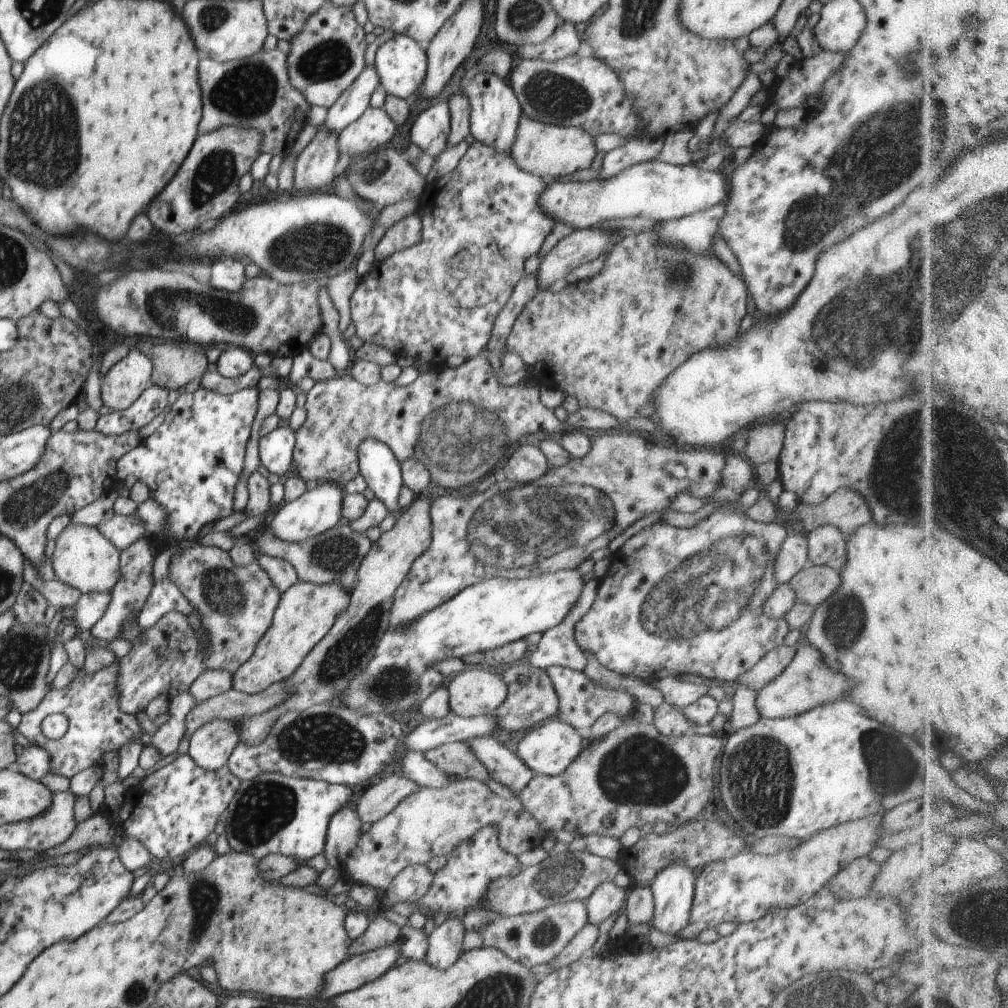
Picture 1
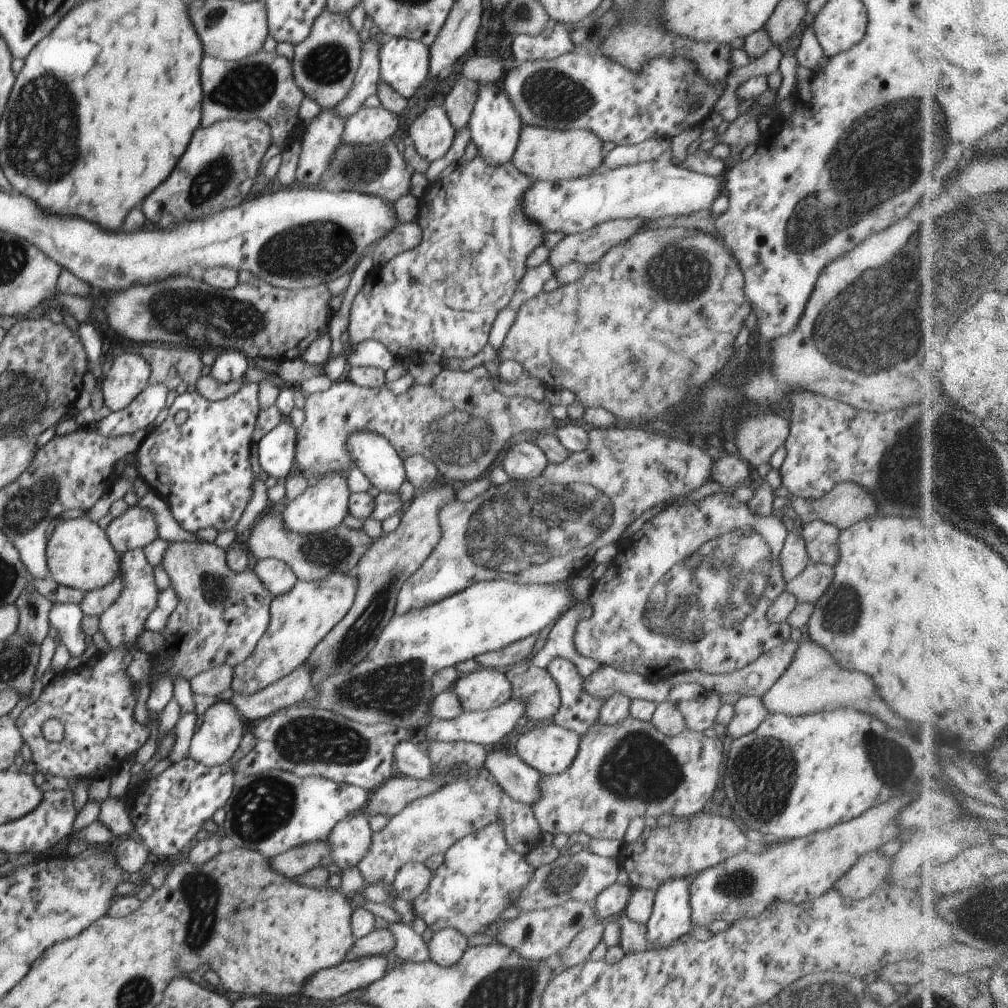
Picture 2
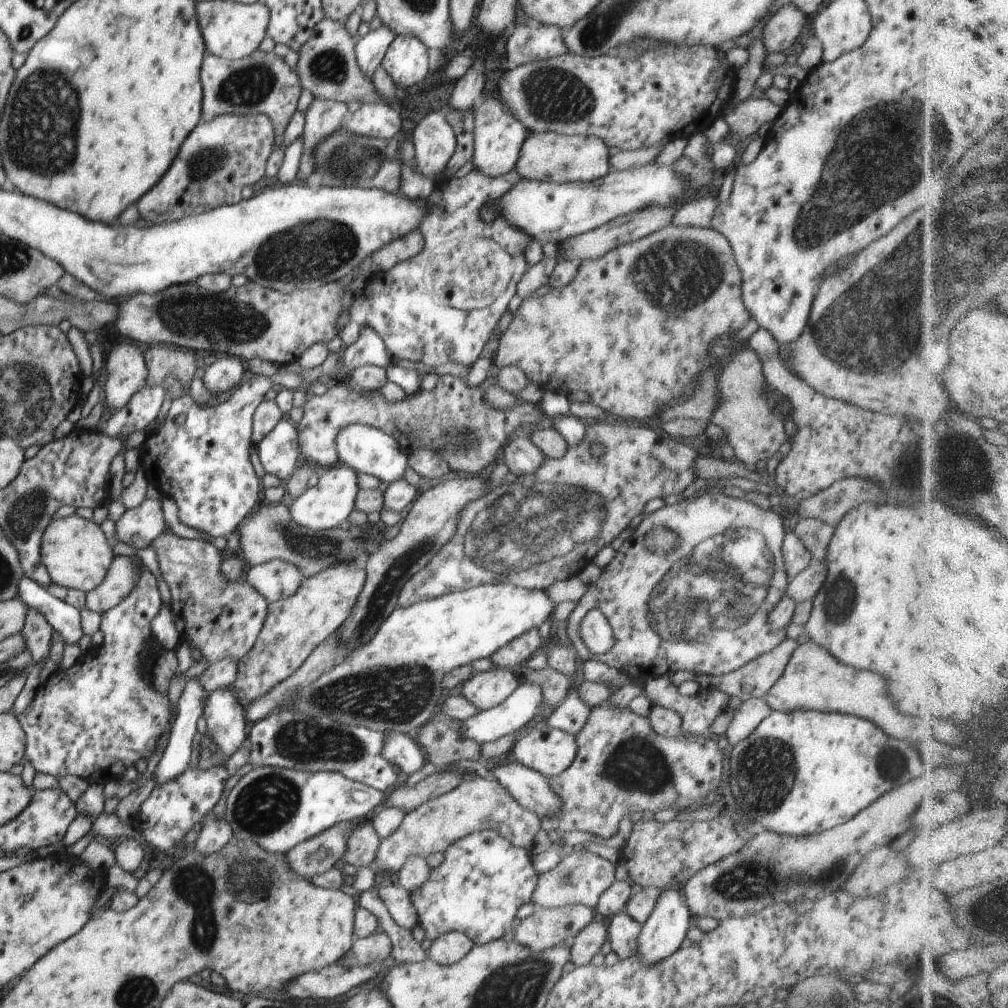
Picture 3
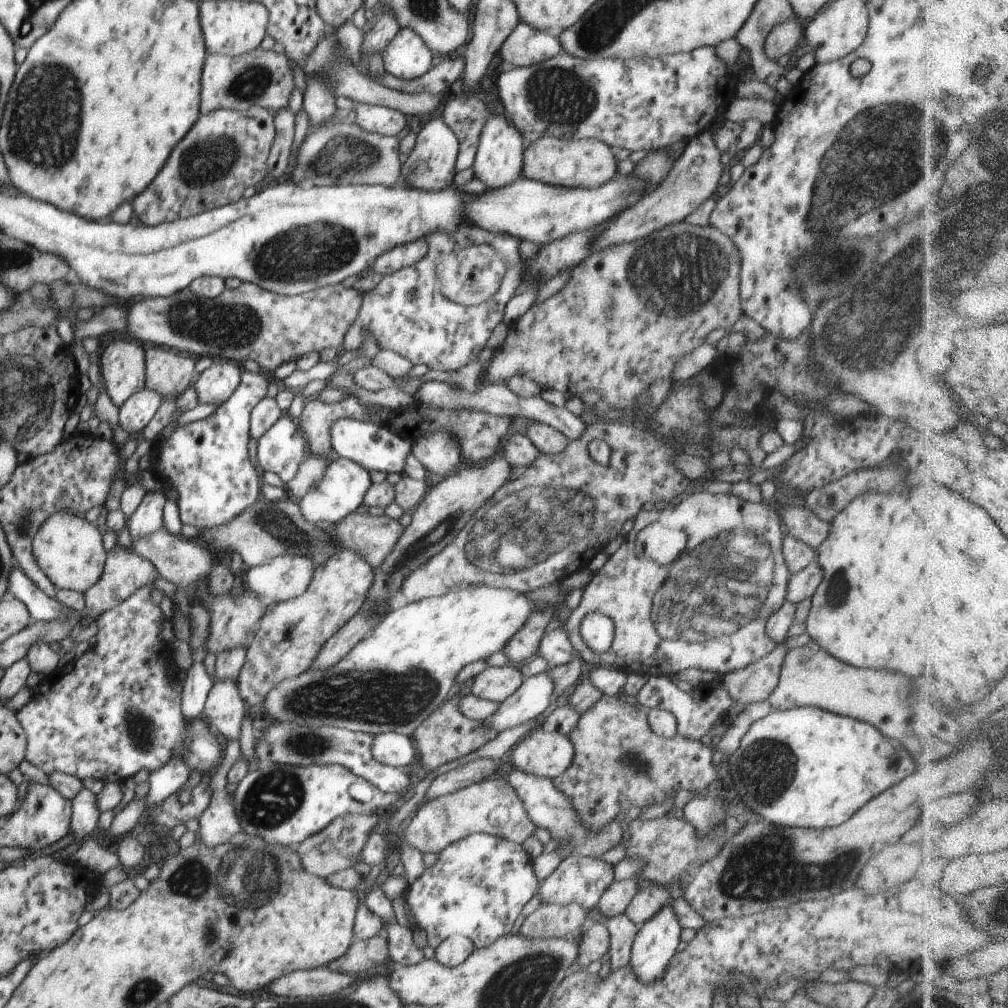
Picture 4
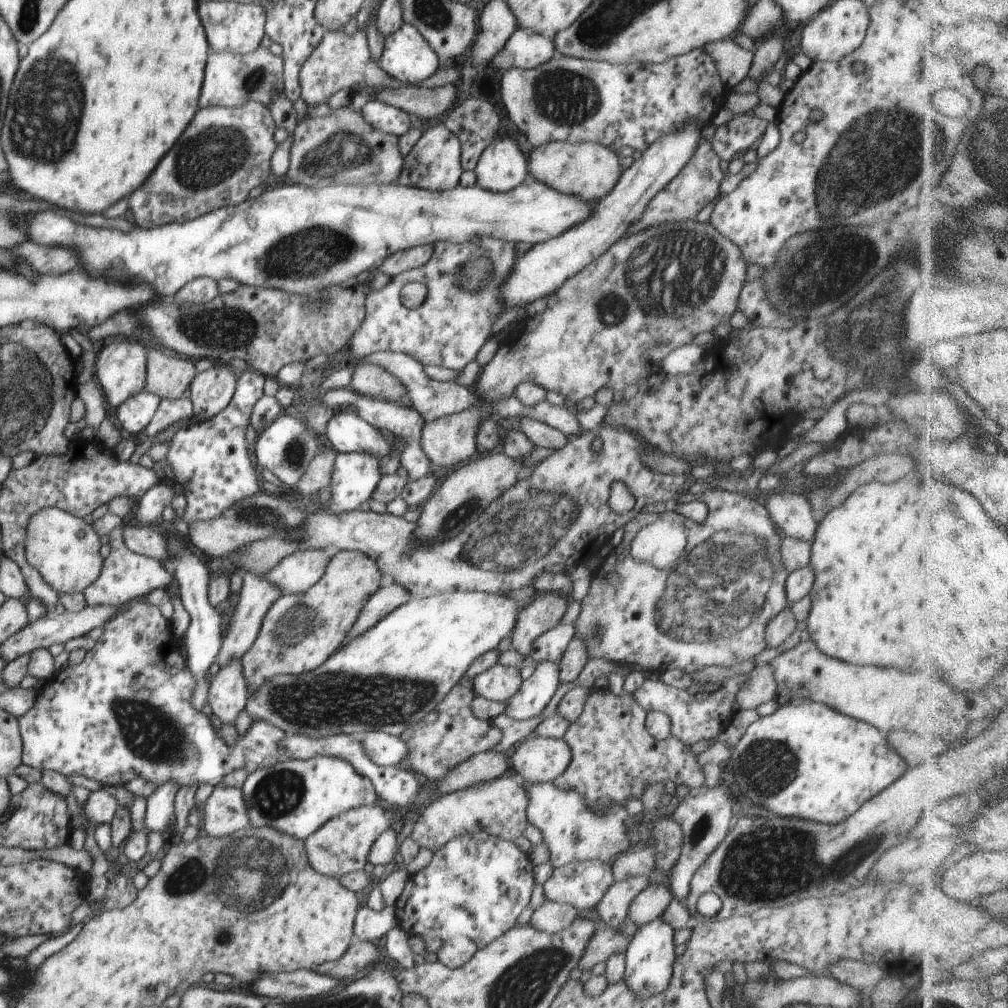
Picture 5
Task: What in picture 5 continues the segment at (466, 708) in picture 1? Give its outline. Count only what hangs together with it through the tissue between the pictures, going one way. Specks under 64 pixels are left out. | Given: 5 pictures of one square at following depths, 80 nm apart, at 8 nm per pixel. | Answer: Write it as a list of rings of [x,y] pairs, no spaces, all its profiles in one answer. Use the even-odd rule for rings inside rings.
[[[497,662],[473,678],[473,690],[485,699],[507,702],[518,692],[522,681],[519,669]]]

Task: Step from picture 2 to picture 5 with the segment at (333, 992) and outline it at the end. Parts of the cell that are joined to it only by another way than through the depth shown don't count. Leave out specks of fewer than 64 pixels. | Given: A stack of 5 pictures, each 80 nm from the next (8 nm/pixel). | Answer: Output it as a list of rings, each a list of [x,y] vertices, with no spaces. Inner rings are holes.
[[[296,970],[292,972],[278,972],[274,976],[260,976],[251,984],[251,991],[256,996],[266,998],[312,998],[318,994],[328,994],[336,986],[336,979],[318,976],[308,970]]]

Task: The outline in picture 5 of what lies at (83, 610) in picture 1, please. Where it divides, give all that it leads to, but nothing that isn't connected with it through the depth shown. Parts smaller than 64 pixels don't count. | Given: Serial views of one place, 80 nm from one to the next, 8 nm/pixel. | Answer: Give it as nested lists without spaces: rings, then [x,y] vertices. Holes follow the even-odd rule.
[[[120,530],[111,532],[111,551],[108,558],[104,559],[100,576],[88,588],[83,590],[85,601],[90,606],[122,606],[134,599],[148,595],[156,588],[166,590],[172,582],[173,573],[170,565],[155,558],[132,552],[124,543]]]

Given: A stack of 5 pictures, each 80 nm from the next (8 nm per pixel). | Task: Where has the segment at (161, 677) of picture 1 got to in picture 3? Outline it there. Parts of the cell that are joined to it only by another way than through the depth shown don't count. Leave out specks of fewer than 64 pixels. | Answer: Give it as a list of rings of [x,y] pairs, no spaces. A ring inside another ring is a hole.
[[[162,531],[150,544],[156,550],[160,574],[171,592],[170,607],[179,632],[179,642],[194,643],[208,664],[231,658],[236,662],[254,646],[267,617],[267,600],[248,582],[228,582],[221,572],[222,552],[195,536],[186,536]]]

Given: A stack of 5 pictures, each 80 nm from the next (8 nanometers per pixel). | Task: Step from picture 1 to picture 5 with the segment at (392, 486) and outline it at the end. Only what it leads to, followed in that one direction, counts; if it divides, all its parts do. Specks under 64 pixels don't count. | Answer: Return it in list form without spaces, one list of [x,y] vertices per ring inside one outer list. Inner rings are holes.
[[[341,407],[328,421],[324,432],[328,446],[338,453],[370,453],[379,461],[388,456],[392,448],[380,429],[368,424],[355,409]]]

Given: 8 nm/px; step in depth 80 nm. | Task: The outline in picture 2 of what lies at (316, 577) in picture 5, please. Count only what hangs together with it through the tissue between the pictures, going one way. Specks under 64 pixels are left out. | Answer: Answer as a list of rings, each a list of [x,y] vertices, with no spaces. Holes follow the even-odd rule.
[[[278,559],[258,561],[253,571],[274,598],[289,593],[298,582],[290,565]]]

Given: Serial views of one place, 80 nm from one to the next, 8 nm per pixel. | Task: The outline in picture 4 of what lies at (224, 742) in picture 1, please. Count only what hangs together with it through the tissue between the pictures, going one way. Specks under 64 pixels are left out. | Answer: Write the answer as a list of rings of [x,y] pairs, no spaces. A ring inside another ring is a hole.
[[[225,678],[211,686],[203,713],[214,734],[220,733],[226,739],[238,739],[242,719],[251,711],[240,696],[237,680]]]

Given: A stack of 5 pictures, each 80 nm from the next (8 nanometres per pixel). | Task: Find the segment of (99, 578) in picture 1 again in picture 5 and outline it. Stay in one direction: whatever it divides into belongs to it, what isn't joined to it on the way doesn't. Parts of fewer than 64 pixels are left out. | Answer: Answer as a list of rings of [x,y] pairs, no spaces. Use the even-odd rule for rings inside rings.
[[[58,507],[45,508],[30,516],[25,530],[25,557],[32,568],[38,570],[42,578],[57,593],[79,593],[88,588],[102,570],[104,559],[100,555],[100,536],[89,519],[77,517]]]

